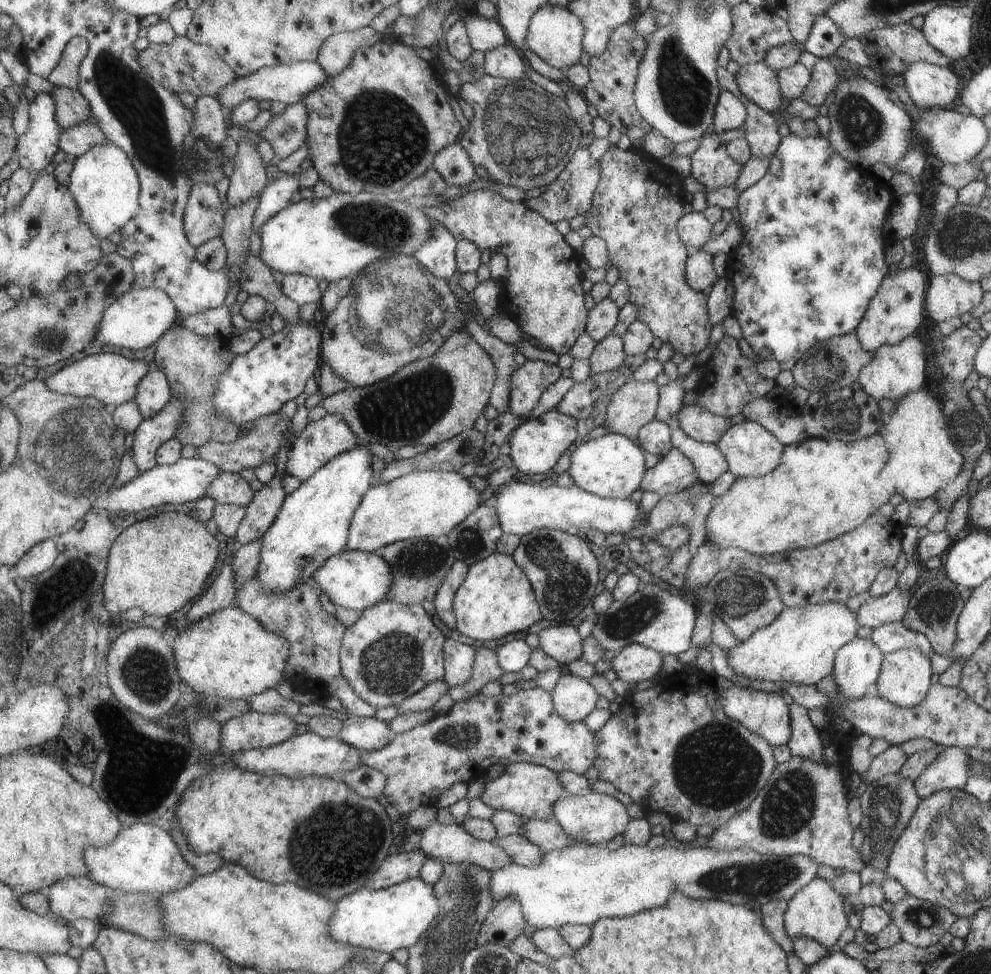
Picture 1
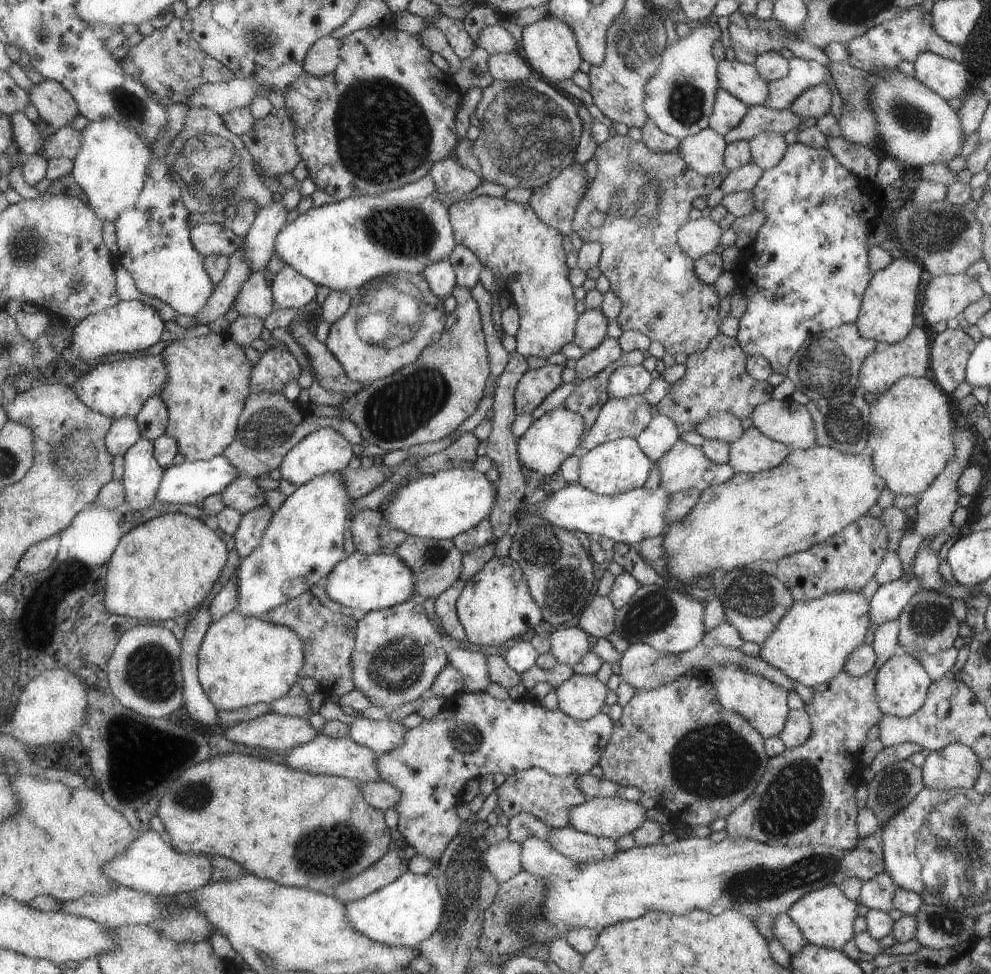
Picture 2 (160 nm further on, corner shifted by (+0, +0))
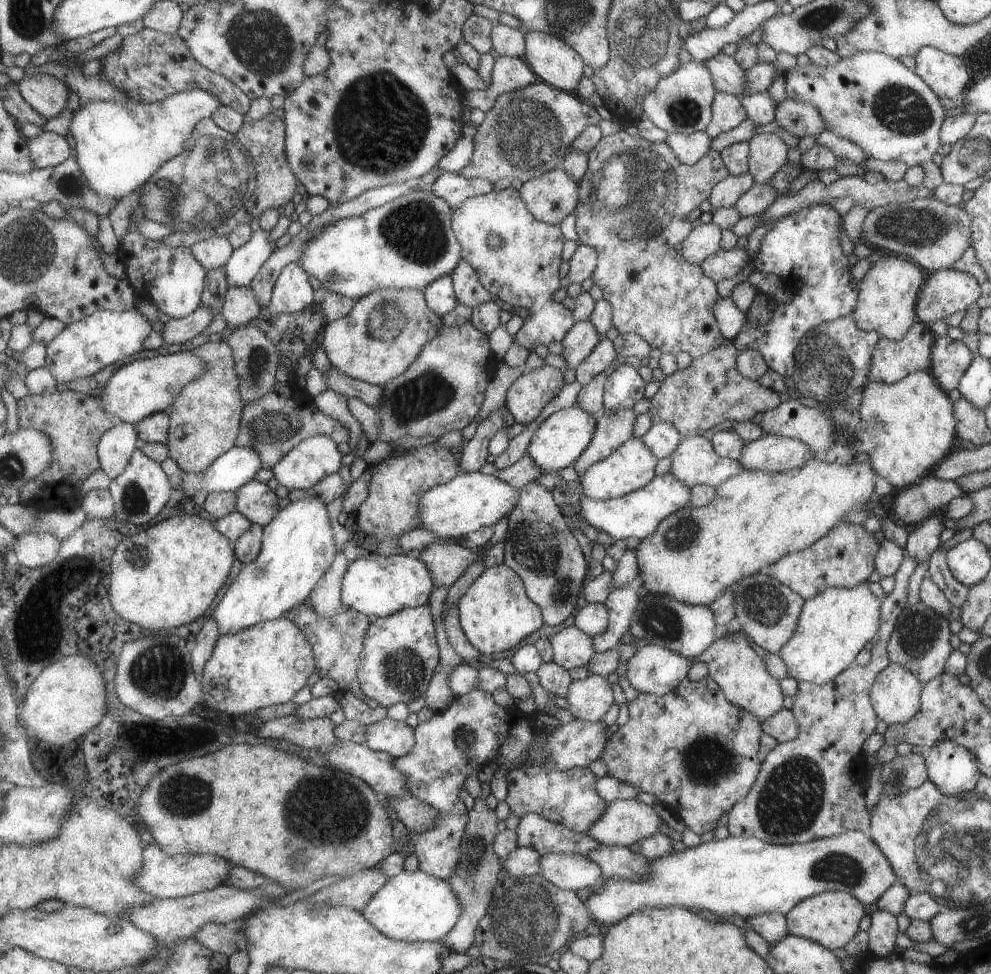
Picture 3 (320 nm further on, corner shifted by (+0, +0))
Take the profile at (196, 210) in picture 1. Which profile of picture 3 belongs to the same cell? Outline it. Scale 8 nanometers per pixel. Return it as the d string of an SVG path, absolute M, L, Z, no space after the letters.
M214 235L191 247L197 260L207 268L207 271L213 268L225 268L229 263L236 250L229 237Z

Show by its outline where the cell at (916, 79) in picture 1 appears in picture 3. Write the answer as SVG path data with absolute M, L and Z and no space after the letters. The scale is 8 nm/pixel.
M924 47L914 60L915 75L925 81L937 97L957 101L957 94L967 86L967 72L961 58Z

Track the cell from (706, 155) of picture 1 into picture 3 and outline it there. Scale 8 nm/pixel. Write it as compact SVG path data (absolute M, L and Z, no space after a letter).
M702 131L691 132L691 134L668 134L665 143L685 165L697 162L701 156L705 156L711 144L711 138Z

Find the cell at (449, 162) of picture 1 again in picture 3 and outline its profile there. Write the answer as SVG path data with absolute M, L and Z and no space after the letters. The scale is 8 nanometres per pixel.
M442 172L432 184L431 192L443 198L452 209L457 209L463 200L492 191L489 180L465 178L461 172Z

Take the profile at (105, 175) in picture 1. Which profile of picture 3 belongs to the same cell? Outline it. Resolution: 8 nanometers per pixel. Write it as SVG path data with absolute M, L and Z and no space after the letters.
M197 88L179 92L162 102L145 103L131 99L127 104L119 104L97 100L73 110L70 132L76 140L75 157L83 172L83 178L87 178L89 188L93 188L93 192L97 192L101 198L113 198L115 202L119 202L127 196L127 192L133 192L143 186L143 182L148 182L165 162L179 156L185 150L185 142L195 131L199 120L212 117L222 106L219 96Z

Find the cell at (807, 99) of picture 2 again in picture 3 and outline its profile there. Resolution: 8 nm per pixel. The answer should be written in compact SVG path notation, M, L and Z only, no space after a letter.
M785 99L776 106L774 116L784 131L798 139L826 130L819 110L807 102Z

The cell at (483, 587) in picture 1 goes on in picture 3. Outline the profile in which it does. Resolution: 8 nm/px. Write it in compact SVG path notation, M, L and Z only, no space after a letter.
M505 563L486 568L463 593L458 604L466 639L480 654L513 648L542 624L542 611L525 594L522 580Z

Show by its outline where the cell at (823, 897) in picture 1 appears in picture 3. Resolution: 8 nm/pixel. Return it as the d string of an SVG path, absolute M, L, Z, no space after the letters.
M827 890L803 899L784 916L789 935L815 941L826 949L837 950L843 948L859 932L859 928L863 928L863 920L867 920L867 908L853 895Z

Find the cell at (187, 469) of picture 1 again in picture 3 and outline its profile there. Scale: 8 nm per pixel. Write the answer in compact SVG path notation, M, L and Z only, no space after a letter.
M235 446L225 455L220 456L205 472L202 473L185 473L183 471L181 480L173 479L174 484L183 487L185 492L191 497L197 490L201 490L206 494L212 492L238 492L238 490L251 482L257 472L264 468L262 456L251 447Z

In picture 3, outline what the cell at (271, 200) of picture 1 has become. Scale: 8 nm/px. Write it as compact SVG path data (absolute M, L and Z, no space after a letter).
M259 228L246 244L233 252L225 267L231 287L251 285L261 268L273 256L276 247L269 242L267 233L270 231Z

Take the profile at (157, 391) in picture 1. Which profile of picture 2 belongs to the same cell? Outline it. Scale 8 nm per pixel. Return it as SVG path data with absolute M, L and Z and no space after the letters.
M155 394L147 400L136 420L141 426L142 438L157 441L166 435L169 426L169 410L162 394Z

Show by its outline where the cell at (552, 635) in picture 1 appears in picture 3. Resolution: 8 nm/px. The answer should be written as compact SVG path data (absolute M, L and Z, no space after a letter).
M575 625L567 626L552 634L548 641L552 648L552 661L565 670L585 667L596 654L591 647L592 638L581 632Z

